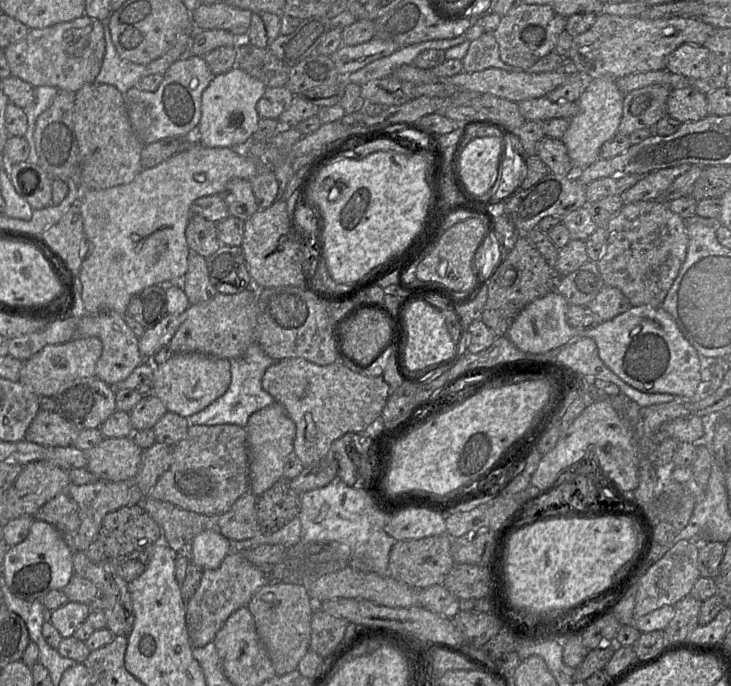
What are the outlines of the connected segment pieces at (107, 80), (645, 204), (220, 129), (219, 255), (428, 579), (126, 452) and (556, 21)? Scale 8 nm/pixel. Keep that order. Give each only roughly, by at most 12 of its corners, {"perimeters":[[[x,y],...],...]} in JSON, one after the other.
{"perimeters":[[[107,20],[106,52],[94,84],[122,94],[137,85],[146,65],[120,57]],[[625,203],[597,262],[632,307],[660,307],[686,258],[685,220]],[[236,66],[202,93],[193,138],[209,148],[248,144],[262,81]],[[221,245],[206,257],[219,293],[254,287],[241,246]],[[447,534],[396,541],[388,575],[415,590],[454,565]],[[131,437],[106,438],[84,451],[97,479],[122,481],[139,470]],[[522,3],[493,32],[501,60],[528,68],[554,51],[566,18]]]}

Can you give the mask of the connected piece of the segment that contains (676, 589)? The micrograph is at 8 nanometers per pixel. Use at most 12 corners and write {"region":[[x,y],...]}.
{"region":[[681,539],[637,578],[634,620],[690,595],[700,544]]}

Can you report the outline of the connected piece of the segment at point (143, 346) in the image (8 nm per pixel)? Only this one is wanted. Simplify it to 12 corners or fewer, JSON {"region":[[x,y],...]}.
{"region":[[166,314],[138,339],[144,361],[171,338],[186,319]]}

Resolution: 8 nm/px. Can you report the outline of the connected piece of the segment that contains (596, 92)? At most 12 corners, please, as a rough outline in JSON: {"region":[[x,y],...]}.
{"region":[[586,79],[561,139],[576,169],[617,134],[624,95]]}

